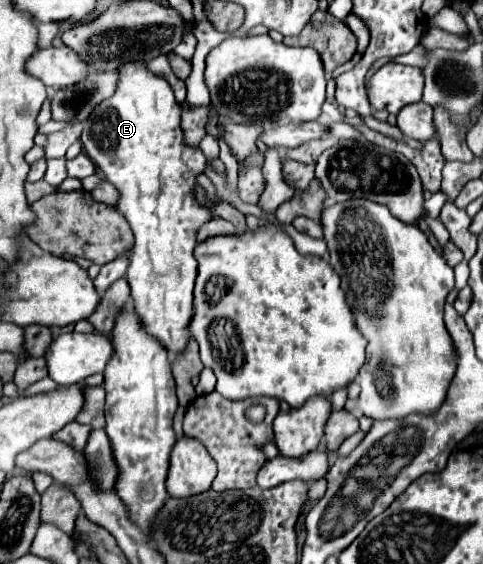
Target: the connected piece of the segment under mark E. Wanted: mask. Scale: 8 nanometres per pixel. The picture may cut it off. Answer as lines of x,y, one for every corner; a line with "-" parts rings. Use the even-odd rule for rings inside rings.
127,63
119,69
119,75
121,75
121,83
117,85
117,91
113,97
105,99
103,103
99,103
93,113
89,115
89,119
83,123
83,133
81,133
81,143
83,143
83,149
87,153
87,157
95,163
95,167
101,171
99,175
109,179
115,189
119,191
119,201
117,201
117,211
127,219
133,235
135,235
135,243
133,243
133,253
131,253
131,263
129,263
129,269
127,269
127,281
129,281
129,287
131,287
131,297
133,297
133,303
135,303
135,311
137,315
141,317
145,329
151,331
153,337
157,337
161,341
161,345
165,345
167,351
171,351
171,355
177,355
179,351
185,349
187,341
189,341
189,319
193,315
193,283
195,283
195,277
197,277
197,261
193,257
193,249
197,245
197,231
203,223
207,223
213,215
207,207
203,207
195,193
197,193
197,177
201,173
205,173
205,167
207,167
207,159
203,155
203,151
199,147
187,147
185,145
185,137
183,137
183,129
181,129
181,105
175,101
175,95
173,95
173,89
169,87
169,83
165,83
165,79
153,75
147,65
143,63

